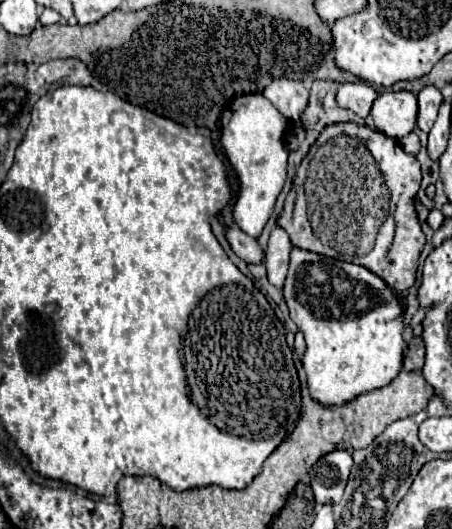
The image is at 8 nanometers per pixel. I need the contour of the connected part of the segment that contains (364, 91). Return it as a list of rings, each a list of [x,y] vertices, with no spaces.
[[[351,82],[351,84],[341,84],[337,88],[337,104],[341,108],[347,108],[355,112],[361,118],[369,116],[371,104],[377,98],[377,92],[373,86],[365,82]]]

